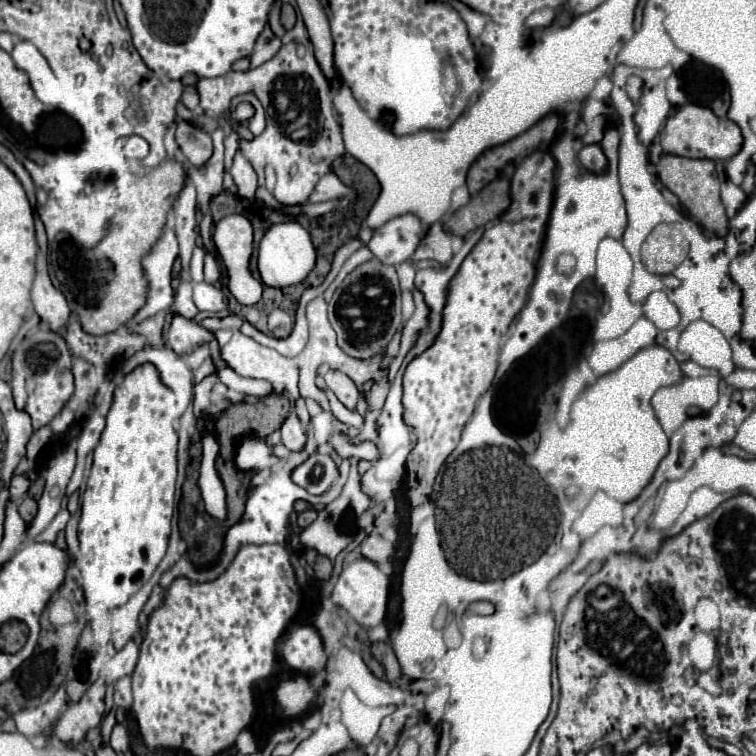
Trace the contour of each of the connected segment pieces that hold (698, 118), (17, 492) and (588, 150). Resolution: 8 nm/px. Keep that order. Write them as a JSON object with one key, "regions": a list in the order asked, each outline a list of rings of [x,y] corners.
{"regions":[[[[685,103],[681,107],[675,107],[675,113],[667,119],[663,131],[661,131],[661,147],[663,153],[681,155],[681,157],[693,157],[693,159],[729,159],[733,157],[743,143],[739,127],[725,119],[717,117],[709,107]]],[[[21,475],[21,477],[13,477],[11,479],[11,485],[9,485],[9,491],[11,491],[11,499],[13,501],[21,501],[23,499],[23,495],[27,493],[27,489],[29,489],[29,479],[27,479],[27,475]]],[[[597,143],[593,145],[583,145],[579,151],[579,163],[591,171],[591,173],[601,173],[607,167],[607,159]]]]}

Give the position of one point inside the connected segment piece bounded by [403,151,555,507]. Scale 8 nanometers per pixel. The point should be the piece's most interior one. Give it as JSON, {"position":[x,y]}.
{"position":[441,387]}

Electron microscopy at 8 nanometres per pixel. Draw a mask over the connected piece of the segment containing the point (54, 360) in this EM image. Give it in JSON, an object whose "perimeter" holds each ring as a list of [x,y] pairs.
{"perimeter":[[[39,329],[25,339],[13,353],[13,401],[19,411],[29,413],[33,429],[47,425],[71,399],[73,375],[71,375],[71,353],[61,333]]]}

